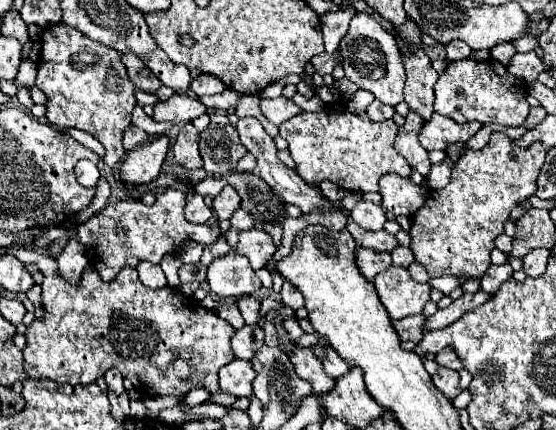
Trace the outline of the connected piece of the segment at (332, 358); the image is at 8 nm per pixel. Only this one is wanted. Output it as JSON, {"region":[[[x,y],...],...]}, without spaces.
{"region":[[[328,346],[328,350],[326,350],[326,358],[322,360],[322,364],[324,364],[324,370],[326,370],[326,374],[330,374],[332,378],[340,378],[340,374],[346,374],[350,368],[348,368],[348,364],[346,362],[342,362],[342,358]]]}

